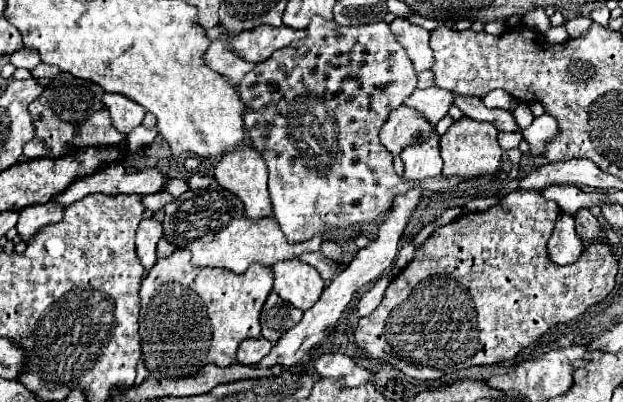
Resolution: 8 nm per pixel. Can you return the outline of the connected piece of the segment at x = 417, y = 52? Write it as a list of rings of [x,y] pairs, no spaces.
[[[395,18],[389,24],[397,42],[405,48],[417,72],[431,68],[431,48],[429,48],[429,30],[411,24],[407,18]]]

